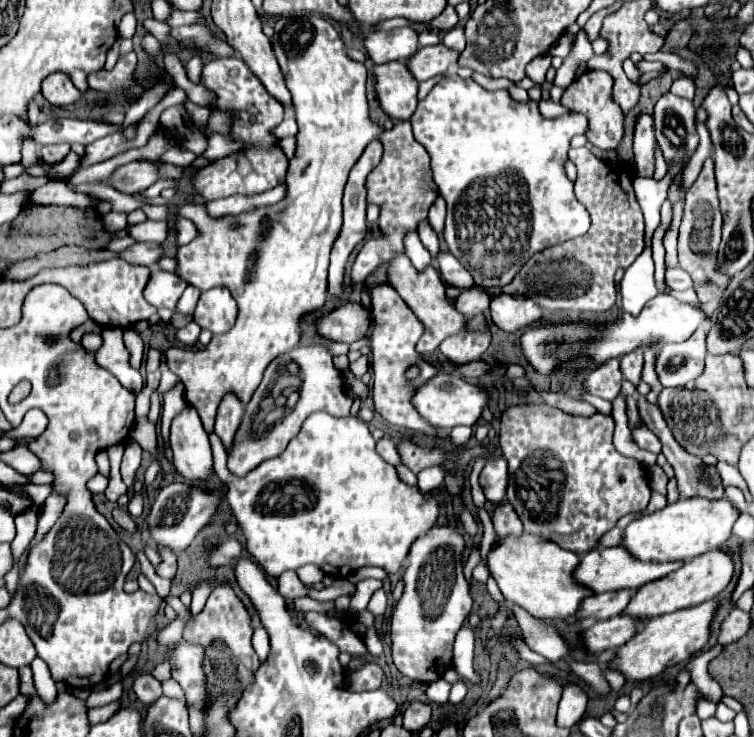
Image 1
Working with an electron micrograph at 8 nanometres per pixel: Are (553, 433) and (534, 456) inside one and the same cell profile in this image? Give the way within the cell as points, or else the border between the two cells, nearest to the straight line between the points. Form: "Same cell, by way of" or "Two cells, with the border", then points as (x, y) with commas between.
Same cell, by way of (538, 444)

